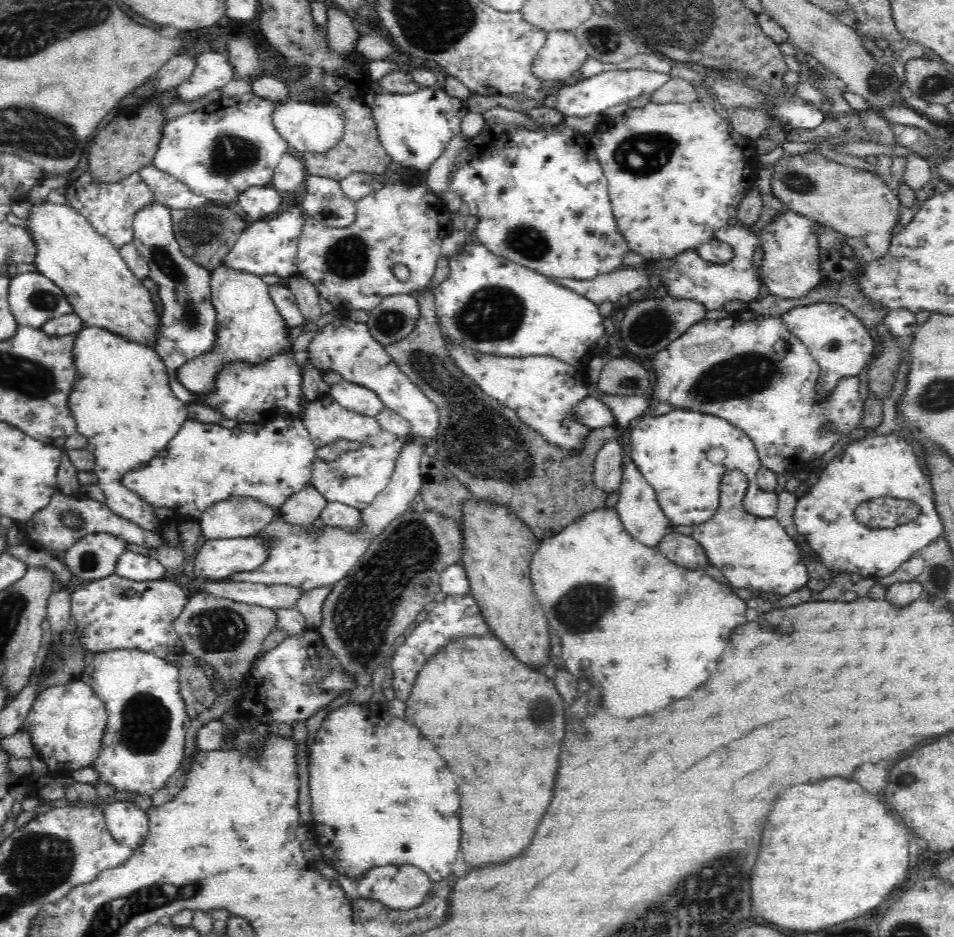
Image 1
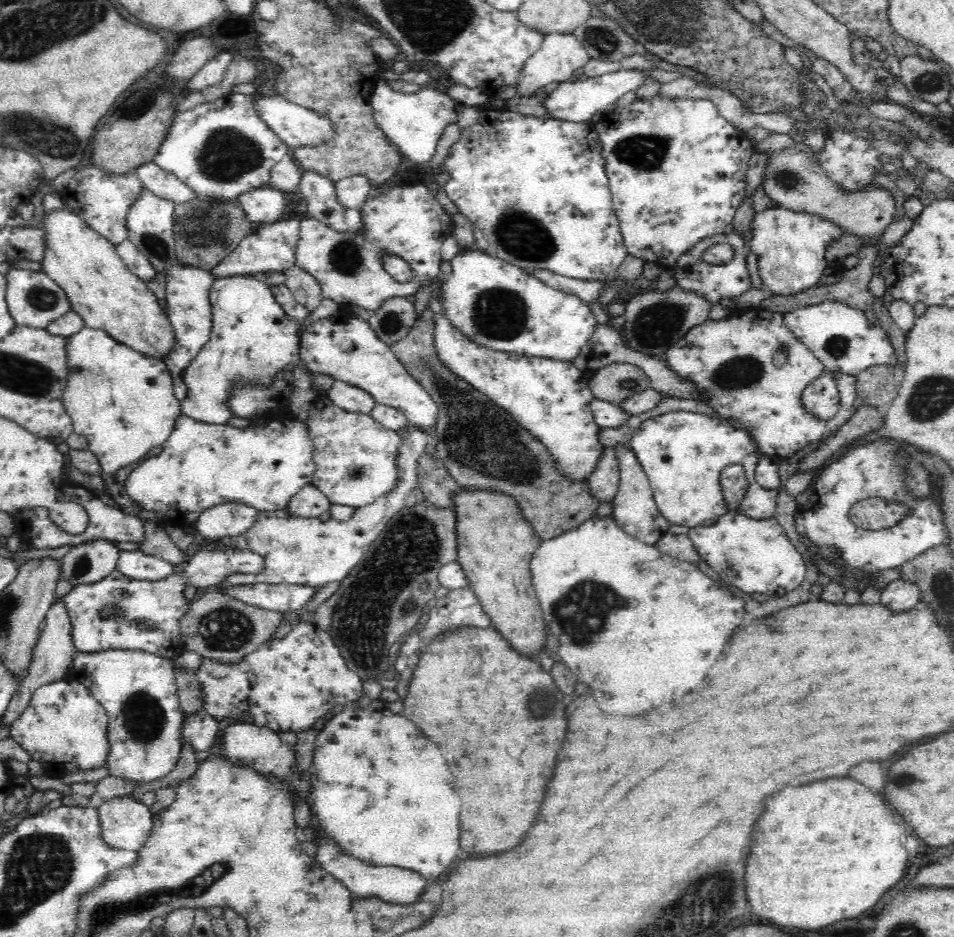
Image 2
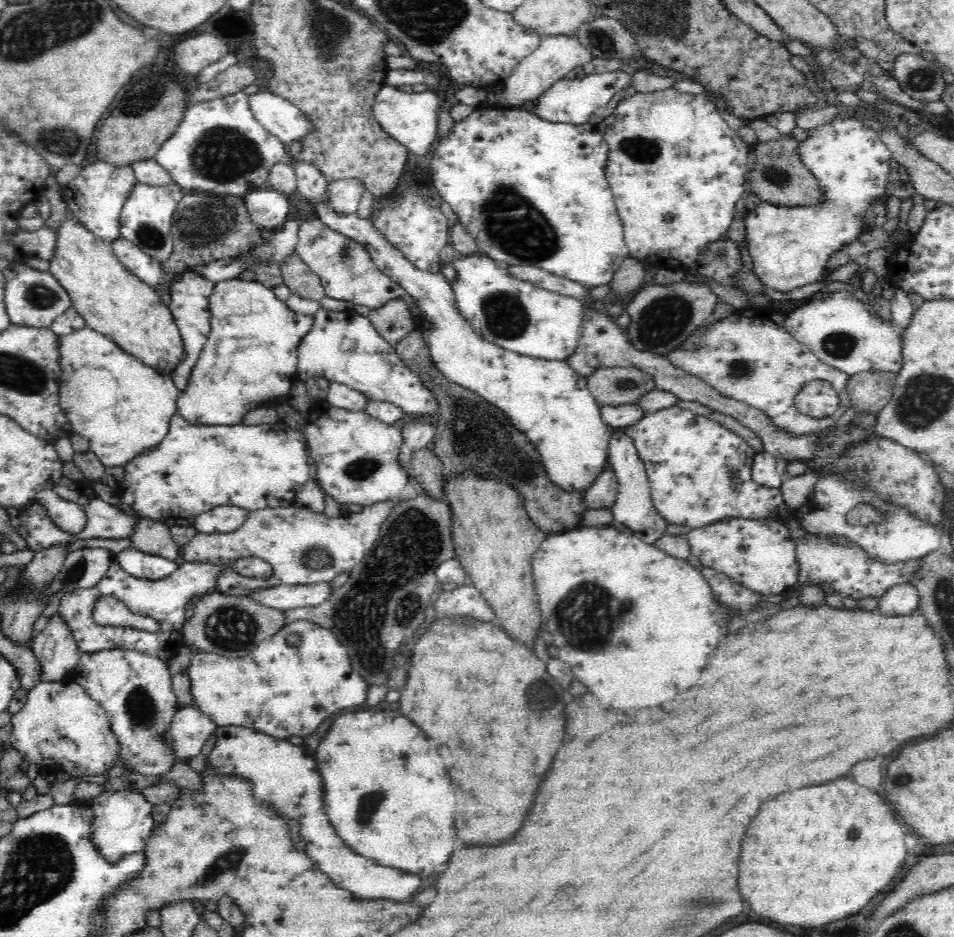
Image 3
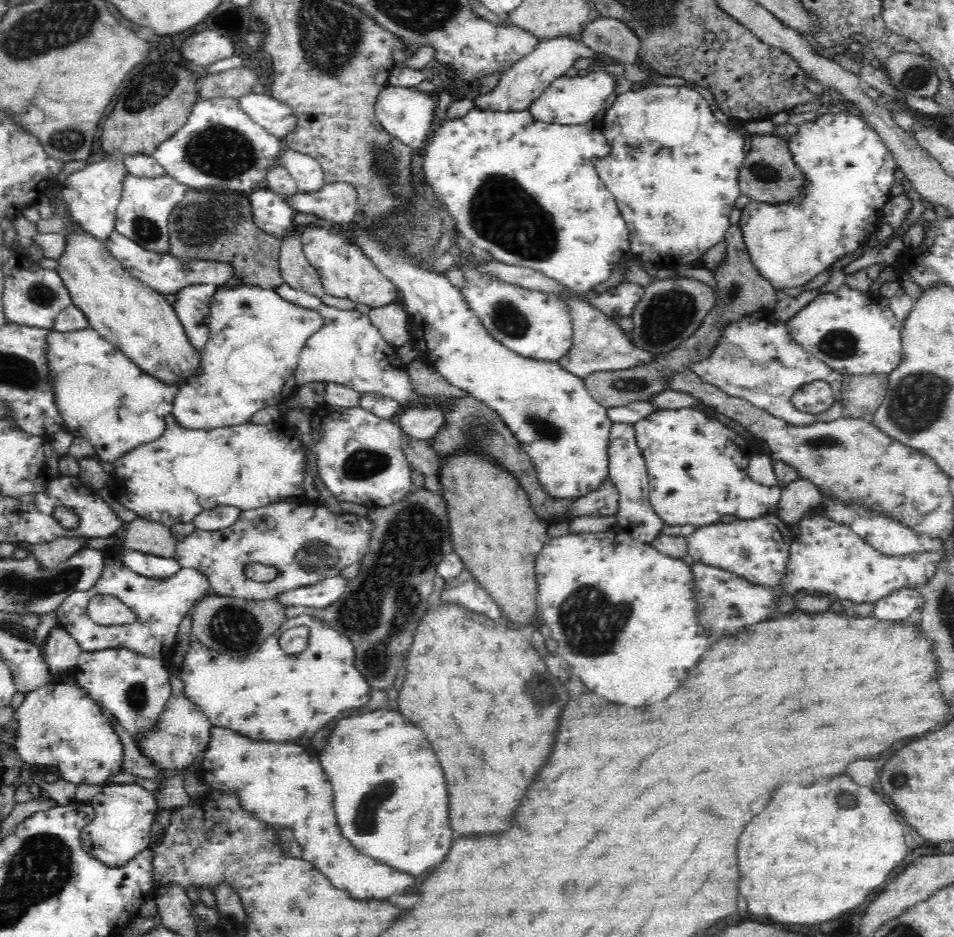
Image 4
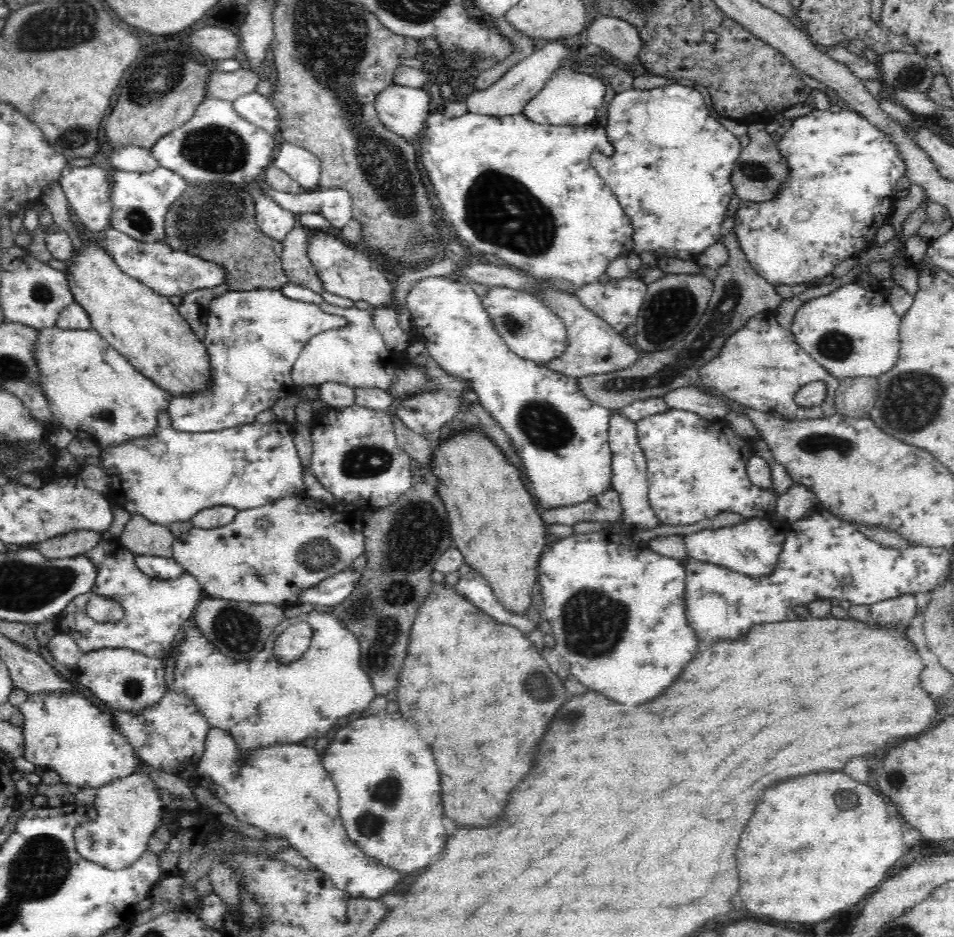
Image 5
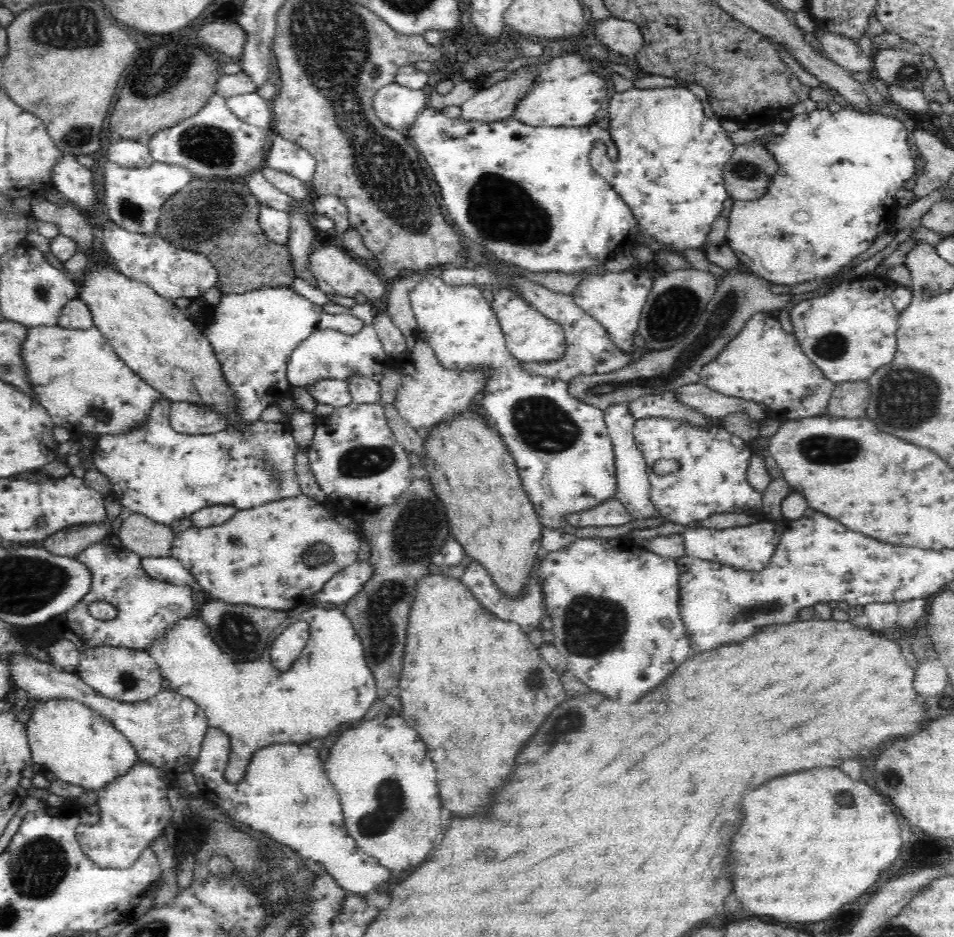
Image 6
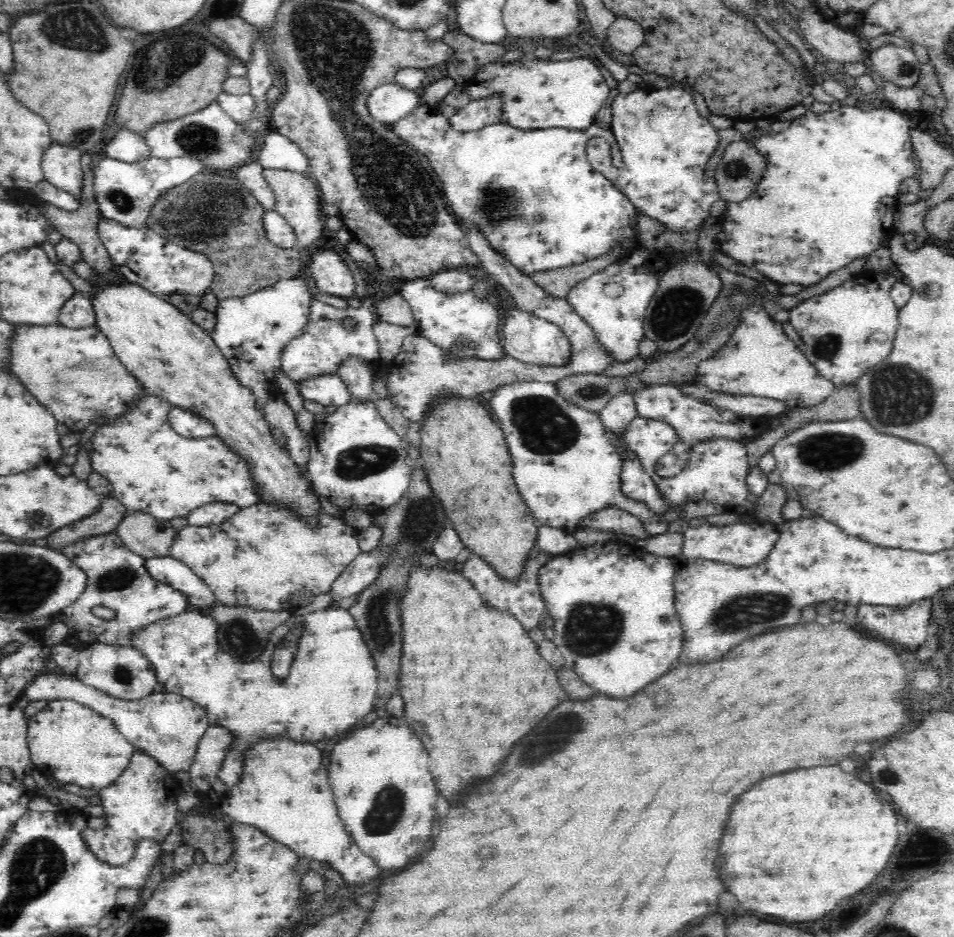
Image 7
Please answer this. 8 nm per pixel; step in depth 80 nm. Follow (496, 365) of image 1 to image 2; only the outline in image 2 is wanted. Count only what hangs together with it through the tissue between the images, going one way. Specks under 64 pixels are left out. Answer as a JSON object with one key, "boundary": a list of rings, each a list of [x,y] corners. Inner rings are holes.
{"boundary":[[[434,291],[430,300],[430,309],[434,311],[435,320],[435,347],[438,351],[438,358],[444,365],[466,380],[476,390],[482,392],[493,400],[498,406],[505,408],[526,430],[530,431],[538,440],[545,444],[551,456],[557,458],[557,467],[563,470],[572,480],[589,478],[596,468],[596,464],[605,446],[598,441],[598,430],[600,427],[594,423],[594,417],[590,413],[588,404],[595,397],[589,387],[590,374],[578,369],[570,362],[546,358],[545,356],[520,356],[512,353],[505,353],[496,350],[486,349],[470,338],[462,335],[456,327],[452,327],[450,321],[444,317],[441,298],[438,292]]]}

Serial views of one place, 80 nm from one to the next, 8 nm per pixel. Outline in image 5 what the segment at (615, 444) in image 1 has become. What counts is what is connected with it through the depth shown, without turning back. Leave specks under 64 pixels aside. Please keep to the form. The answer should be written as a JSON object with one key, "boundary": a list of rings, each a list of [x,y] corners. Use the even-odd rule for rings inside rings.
{"boundary":[[[608,488],[598,496],[588,498],[586,502],[580,502],[570,507],[543,509],[539,512],[542,520],[549,526],[551,524],[568,524],[573,526],[582,520],[594,522],[620,522],[623,516],[621,498],[616,489]]]}

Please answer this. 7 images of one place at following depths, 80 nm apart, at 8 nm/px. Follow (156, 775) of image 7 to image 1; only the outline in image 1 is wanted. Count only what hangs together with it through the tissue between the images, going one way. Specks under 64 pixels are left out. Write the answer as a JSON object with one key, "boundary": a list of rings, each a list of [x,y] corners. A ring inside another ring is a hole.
{"boundary":[[[124,801],[114,802],[103,811],[108,830],[114,840],[132,850],[144,844],[150,826],[146,811]]]}

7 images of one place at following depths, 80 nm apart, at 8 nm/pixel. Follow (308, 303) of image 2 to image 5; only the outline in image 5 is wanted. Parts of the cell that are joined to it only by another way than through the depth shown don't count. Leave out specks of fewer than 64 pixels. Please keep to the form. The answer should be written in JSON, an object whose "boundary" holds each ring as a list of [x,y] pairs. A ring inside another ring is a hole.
{"boundary":[[[296,224],[288,236],[285,237],[285,240],[281,242],[283,245],[281,262],[288,282],[304,285],[304,287],[312,289],[317,294],[322,294],[324,290],[322,281],[320,281],[307,254],[310,233],[304,225]]]}

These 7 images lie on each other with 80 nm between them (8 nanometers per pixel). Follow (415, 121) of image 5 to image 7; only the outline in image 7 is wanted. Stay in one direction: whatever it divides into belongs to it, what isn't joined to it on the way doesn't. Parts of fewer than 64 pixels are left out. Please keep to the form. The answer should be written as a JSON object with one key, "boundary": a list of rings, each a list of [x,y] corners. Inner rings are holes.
{"boundary":[[[394,82],[375,88],[368,97],[367,107],[376,120],[393,126],[420,104],[423,104],[421,90],[412,91]]]}

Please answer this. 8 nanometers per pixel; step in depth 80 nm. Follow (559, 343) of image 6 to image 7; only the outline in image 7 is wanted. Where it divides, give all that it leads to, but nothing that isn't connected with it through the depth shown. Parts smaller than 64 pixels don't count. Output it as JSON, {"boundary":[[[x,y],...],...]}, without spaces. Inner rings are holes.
{"boundary":[[[516,303],[508,304],[502,312],[504,312],[503,345],[507,356],[534,365],[551,366],[564,364],[566,358],[570,356],[570,341],[558,325],[516,307]]]}

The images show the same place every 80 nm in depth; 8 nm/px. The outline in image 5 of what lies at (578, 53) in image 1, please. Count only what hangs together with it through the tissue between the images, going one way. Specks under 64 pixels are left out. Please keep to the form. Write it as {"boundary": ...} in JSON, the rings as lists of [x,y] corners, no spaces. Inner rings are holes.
{"boundary":[[[548,42],[542,48],[533,52],[504,73],[497,82],[485,90],[475,90],[466,98],[468,112],[474,114],[490,114],[492,116],[506,116],[520,114],[523,108],[545,87],[546,81],[562,65],[570,62],[571,47],[562,42]]]}

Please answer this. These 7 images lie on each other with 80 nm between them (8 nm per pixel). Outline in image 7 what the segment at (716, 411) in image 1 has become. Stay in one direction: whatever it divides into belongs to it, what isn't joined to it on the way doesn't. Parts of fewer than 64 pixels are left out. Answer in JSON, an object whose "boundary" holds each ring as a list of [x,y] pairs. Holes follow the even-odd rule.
{"boundary":[[[754,306],[741,314],[741,323],[735,328],[732,340],[729,340],[712,358],[698,364],[694,382],[706,385],[710,390],[731,395],[757,396],[784,402],[786,408],[781,417],[802,409],[817,407],[824,402],[835,388],[835,384],[823,378],[804,351],[798,349],[794,341],[782,330],[780,321],[775,321],[763,306]]]}

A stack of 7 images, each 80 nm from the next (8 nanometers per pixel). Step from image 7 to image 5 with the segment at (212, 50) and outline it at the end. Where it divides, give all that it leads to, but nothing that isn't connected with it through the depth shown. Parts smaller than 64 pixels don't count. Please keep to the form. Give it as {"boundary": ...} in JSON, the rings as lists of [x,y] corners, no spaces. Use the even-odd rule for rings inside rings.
{"boundary":[[[190,60],[184,66],[184,76],[182,76],[180,84],[172,92],[162,96],[162,100],[158,100],[158,102],[150,102],[148,106],[134,104],[132,100],[126,98],[126,90],[124,90],[104,126],[107,143],[114,150],[118,147],[142,147],[151,150],[165,134],[180,128],[186,124],[187,120],[190,120],[190,117],[196,112],[198,104],[205,99],[206,80],[208,80],[208,68],[200,62]]]}

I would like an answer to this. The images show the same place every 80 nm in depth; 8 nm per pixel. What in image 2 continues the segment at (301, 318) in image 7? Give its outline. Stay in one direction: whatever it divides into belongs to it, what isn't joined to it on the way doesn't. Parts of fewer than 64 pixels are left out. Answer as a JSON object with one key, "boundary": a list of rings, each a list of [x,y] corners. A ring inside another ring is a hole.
{"boundary":[[[233,275],[230,277],[218,277],[214,280],[212,288],[210,289],[210,303],[213,311],[213,327],[211,335],[206,346],[198,353],[198,356],[194,356],[191,364],[183,371],[182,381],[186,383],[188,387],[187,397],[181,402],[182,415],[189,416],[190,418],[197,420],[198,422],[206,424],[225,424],[232,417],[232,411],[230,407],[226,405],[228,400],[228,388],[232,388],[232,384],[253,383],[253,384],[270,384],[273,382],[273,377],[279,372],[285,369],[294,369],[300,360],[300,337],[298,337],[298,325],[299,322],[296,319],[290,319],[283,312],[283,309],[277,304],[277,301],[270,291],[270,286],[267,282],[260,282],[251,276]]]}

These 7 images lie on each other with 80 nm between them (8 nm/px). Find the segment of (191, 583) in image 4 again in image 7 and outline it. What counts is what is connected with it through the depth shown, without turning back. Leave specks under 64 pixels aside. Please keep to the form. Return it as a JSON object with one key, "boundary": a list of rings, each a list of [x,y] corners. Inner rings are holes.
{"boundary":[[[117,532],[78,541],[77,545],[63,548],[63,553],[87,574],[86,590],[80,598],[56,615],[69,630],[64,644],[80,651],[94,643],[133,646],[133,640],[148,625],[187,611],[187,596],[169,584],[154,580],[145,569],[144,558],[132,552]],[[96,606],[113,610],[115,617],[112,620],[98,618],[92,612]]]}

